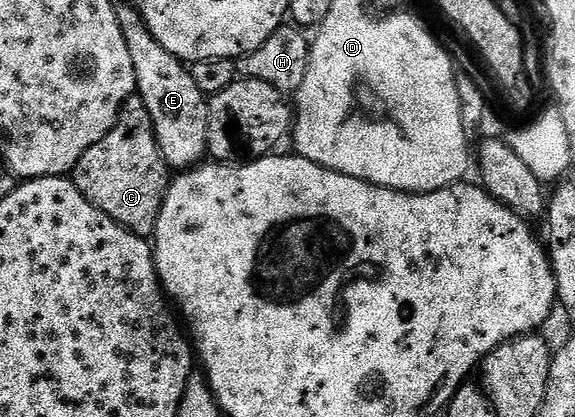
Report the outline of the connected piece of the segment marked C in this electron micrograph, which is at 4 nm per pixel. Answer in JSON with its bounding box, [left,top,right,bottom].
[70,94,170,236]

